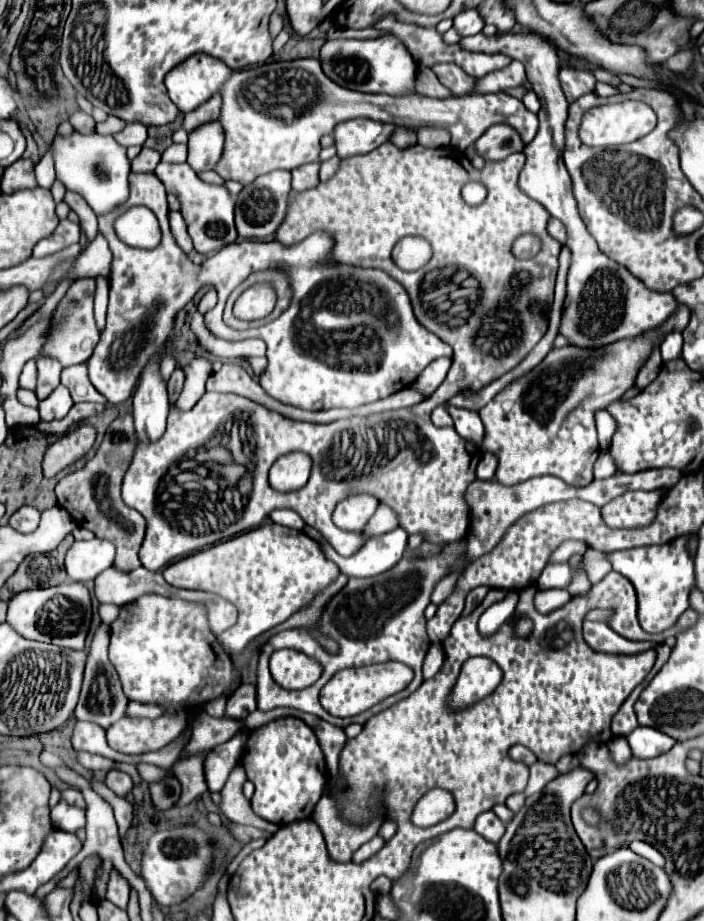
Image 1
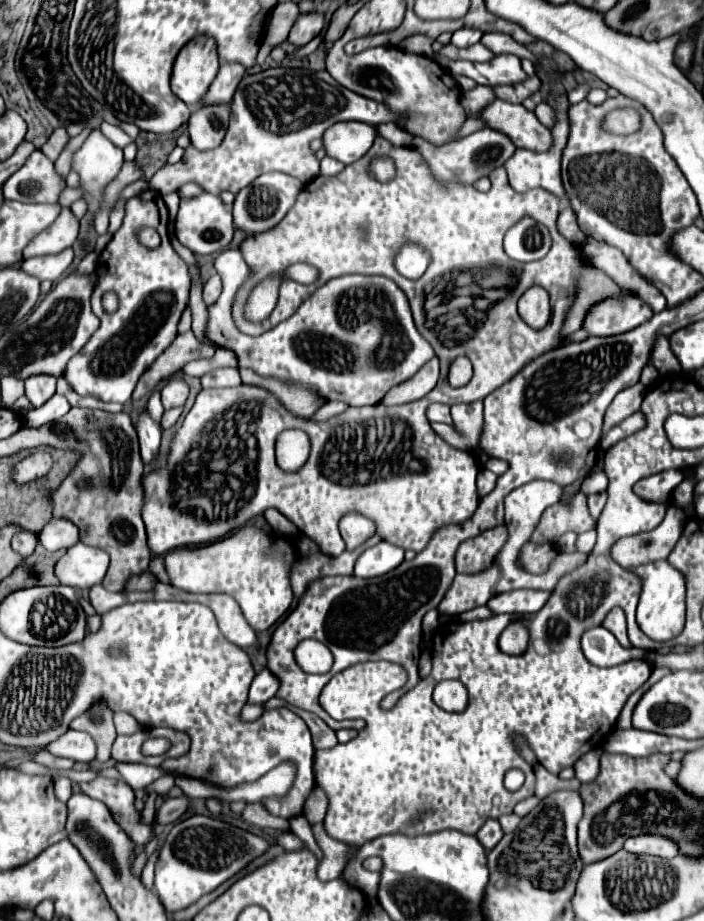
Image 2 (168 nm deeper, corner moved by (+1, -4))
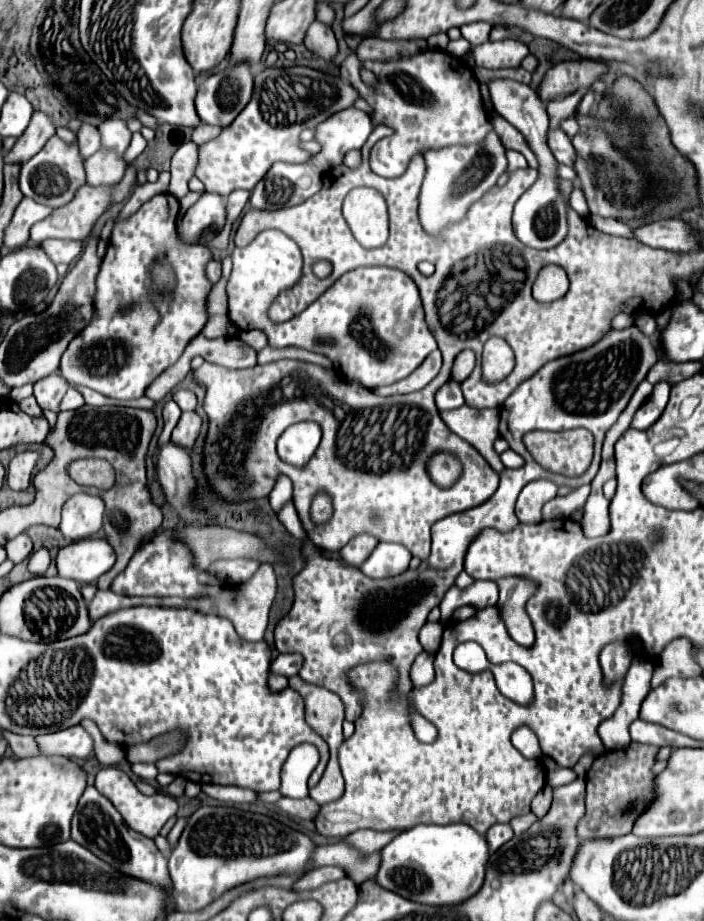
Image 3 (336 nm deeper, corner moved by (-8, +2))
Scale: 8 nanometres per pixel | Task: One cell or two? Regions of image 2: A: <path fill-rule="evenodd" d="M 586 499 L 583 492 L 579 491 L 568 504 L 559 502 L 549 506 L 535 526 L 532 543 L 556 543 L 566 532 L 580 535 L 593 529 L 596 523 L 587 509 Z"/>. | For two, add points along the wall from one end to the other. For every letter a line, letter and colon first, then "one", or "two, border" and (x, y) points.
A: one

